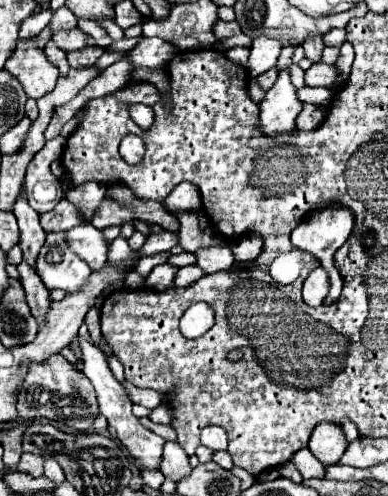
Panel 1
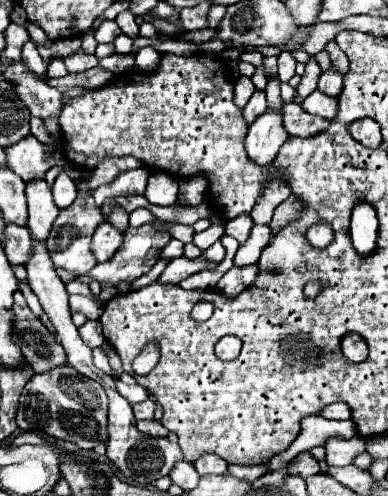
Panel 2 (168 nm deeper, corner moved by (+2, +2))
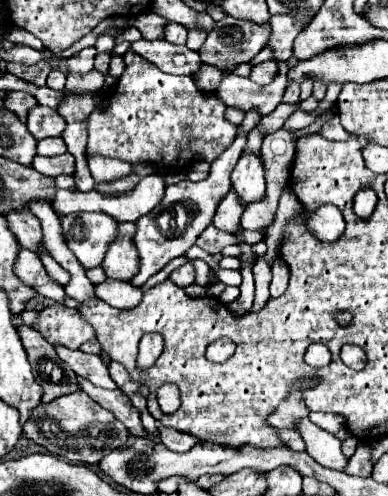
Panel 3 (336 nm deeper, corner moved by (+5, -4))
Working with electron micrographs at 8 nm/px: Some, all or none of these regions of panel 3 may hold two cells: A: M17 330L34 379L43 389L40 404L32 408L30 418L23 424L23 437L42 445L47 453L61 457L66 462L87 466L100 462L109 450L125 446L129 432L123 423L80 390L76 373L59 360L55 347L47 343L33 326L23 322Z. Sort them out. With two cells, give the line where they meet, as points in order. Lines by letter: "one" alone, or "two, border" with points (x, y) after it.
A: two, border (79, 390), (61, 394), (48, 402), (41, 402)

